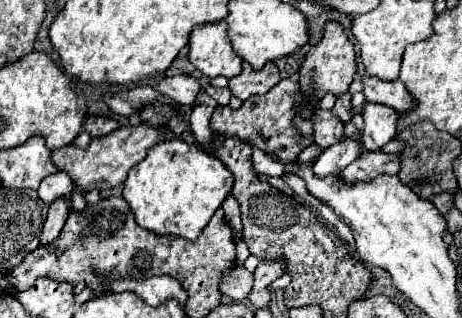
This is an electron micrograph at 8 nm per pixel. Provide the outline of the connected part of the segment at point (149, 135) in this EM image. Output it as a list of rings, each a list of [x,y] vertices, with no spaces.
[[[138,124],[138,126],[122,126],[118,130],[114,130],[112,134],[108,134],[106,138],[94,138],[90,142],[90,146],[86,150],[76,148],[76,146],[64,146],[58,150],[52,150],[52,162],[58,170],[68,172],[72,182],[86,194],[88,190],[92,190],[92,186],[106,186],[106,188],[114,188],[120,186],[130,168],[136,166],[136,162],[140,162],[144,158],[144,154],[148,152],[150,146],[162,142],[164,134],[160,130],[154,130],[152,126],[146,124]]]

